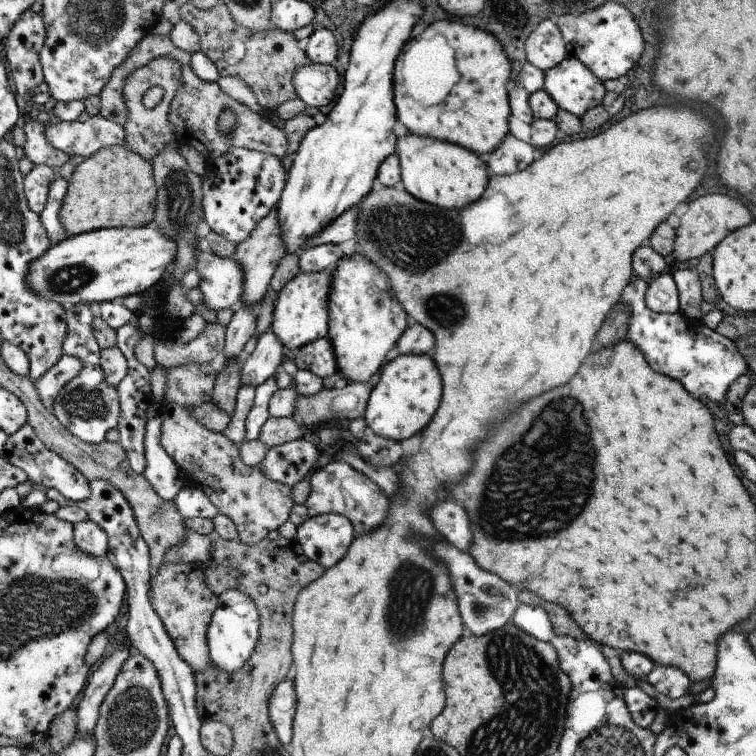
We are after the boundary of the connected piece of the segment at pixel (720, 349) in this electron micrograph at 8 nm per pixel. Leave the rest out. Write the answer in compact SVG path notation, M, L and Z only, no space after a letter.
M635 277L624 289L617 304L630 310L626 339L638 346L654 372L678 380L692 396L706 396L719 403L726 401L730 384L742 375L751 375L749 366L734 346L734 341L706 326L704 319L690 318L682 312L672 314L650 310L646 306L646 290L648 282Z

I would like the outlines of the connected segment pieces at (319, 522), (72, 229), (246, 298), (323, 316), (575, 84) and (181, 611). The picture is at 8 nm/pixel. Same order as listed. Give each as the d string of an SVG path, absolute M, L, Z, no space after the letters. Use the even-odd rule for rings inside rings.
M321 514L307 518L298 528L296 539L303 553L325 569L334 566L354 542L354 527L339 514Z
M126 145L97 150L92 157L75 161L75 170L60 208L60 222L66 236L107 228L140 228L154 221L157 183L153 163Z
M274 206L270 210L270 214L266 214L266 218L262 218L258 222L256 229L252 230L252 234L237 245L235 253L232 255L234 260L242 266L244 272L244 290L242 291L241 302L246 306L260 305L264 300L270 280L281 261L281 257L286 254L286 242L282 240L280 235L280 222L278 222L278 206Z
M327 269L322 272L308 272L308 274L300 272L277 294L271 328L280 342L284 344L288 354L292 355L298 348L302 348L318 338L328 337L328 301L330 286L332 286L332 271L332 269Z
M568 56L545 71L543 89L559 109L578 117L600 105L606 94L604 82L578 58Z
M188 562L162 563L150 579L149 598L182 660L193 672L204 672L211 662L206 632L218 600L218 596L206 584L204 570Z

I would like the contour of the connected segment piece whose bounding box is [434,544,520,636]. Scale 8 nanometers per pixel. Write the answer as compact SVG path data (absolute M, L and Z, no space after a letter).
M436 544L434 554L450 570L454 592L456 592L458 604L460 604L460 614L462 614L464 624L470 630L470 634L474 636L488 634L494 630L502 630L504 626L508 626L508 623L512 623L512 616L514 616L516 608L520 606L517 588L504 582L497 574L482 570L470 554L460 552L458 548L454 548L450 544Z

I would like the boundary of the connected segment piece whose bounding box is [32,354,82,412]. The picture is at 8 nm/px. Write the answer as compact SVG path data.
M62 355L52 369L42 375L38 380L32 380L41 401L45 403L45 407L52 412L54 399L58 396L58 392L62 387L70 382L70 378L76 376L82 370L82 360L74 358L74 356Z

